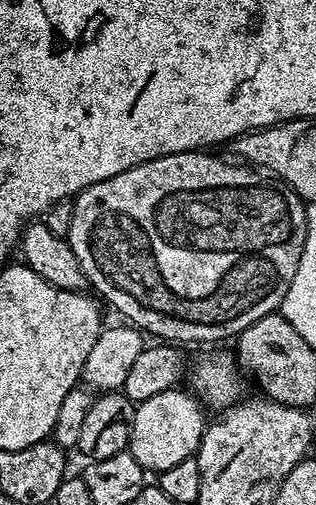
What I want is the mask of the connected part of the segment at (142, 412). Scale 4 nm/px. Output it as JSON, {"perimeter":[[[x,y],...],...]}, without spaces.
{"perimeter":[[[181,390],[155,393],[155,397],[147,397],[147,401],[135,406],[135,421],[131,425],[127,450],[146,472],[160,473],[172,469],[179,465],[179,461],[194,458],[201,447],[207,426],[206,408],[196,395]]]}

